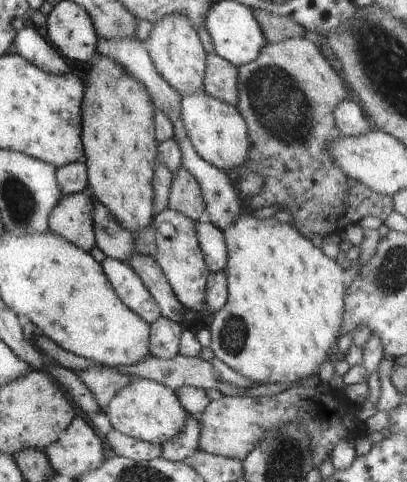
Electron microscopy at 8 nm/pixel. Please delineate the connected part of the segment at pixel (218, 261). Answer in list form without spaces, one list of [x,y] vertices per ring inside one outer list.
[[[195,221],[195,223],[198,242],[208,270],[210,273],[224,271],[228,262],[228,250],[223,231],[216,228],[210,221]]]

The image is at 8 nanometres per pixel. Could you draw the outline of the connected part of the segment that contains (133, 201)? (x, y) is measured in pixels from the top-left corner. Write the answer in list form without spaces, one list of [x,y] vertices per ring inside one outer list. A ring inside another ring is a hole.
[[[96,55],[91,60],[88,82],[82,100],[82,144],[88,187],[96,202],[104,205],[126,230],[140,232],[151,226],[154,217],[153,174],[157,161],[154,111],[148,90],[110,56]]]

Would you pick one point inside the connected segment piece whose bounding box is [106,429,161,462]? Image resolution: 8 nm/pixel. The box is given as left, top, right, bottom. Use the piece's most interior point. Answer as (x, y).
(123, 445)

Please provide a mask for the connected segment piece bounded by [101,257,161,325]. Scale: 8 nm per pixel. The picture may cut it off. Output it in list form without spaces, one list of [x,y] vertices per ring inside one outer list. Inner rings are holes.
[[[110,257],[101,262],[104,274],[126,306],[151,325],[161,316],[161,310],[150,291],[131,266]]]

